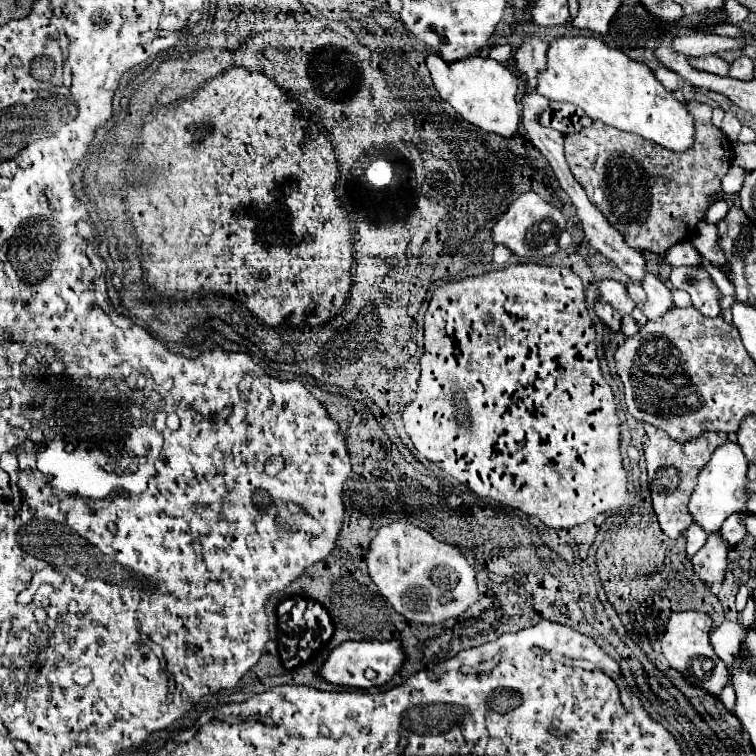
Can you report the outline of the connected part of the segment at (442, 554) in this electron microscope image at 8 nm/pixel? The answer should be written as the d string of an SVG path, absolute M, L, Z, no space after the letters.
M390 523L378 529L366 555L368 573L390 605L412 623L436 625L470 609L480 593L476 573L458 547L438 541L412 523Z

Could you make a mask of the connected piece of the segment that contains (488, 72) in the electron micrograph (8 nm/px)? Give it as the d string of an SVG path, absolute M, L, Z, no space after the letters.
M430 53L426 57L426 67L432 75L434 87L438 89L440 97L446 103L450 103L458 111L458 115L464 117L468 123L474 123L480 129L498 133L502 137L512 137L518 131L520 121L520 111L516 103L518 77L510 73L502 63L480 55L446 63L440 55Z

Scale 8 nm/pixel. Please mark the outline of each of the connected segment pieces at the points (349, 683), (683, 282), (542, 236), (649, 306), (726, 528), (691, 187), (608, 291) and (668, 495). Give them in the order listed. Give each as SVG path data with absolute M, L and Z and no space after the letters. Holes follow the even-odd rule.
M346 641L338 645L320 669L320 677L334 685L370 689L388 683L406 663L406 653L400 641ZM372 671L372 675L368 673Z
M702 263L672 269L670 281L676 289L684 289L692 297L692 303L700 313L710 317L720 315L722 293Z
M528 191L520 195L510 205L510 209L500 217L500 221L494 225L494 241L504 243L506 247L512 249L512 253L524 255L528 259L536 255L550 255L550 253L556 253L558 239L566 229L566 225L568 225L566 217L558 207L546 203L538 193Z
M648 267L644 269L644 277L642 277L642 287L648 295L648 303L642 307L642 313L648 317L648 319L658 319L660 315L668 313L672 307L674 307L674 301L672 301L672 295L670 291L666 289L666 285L648 271Z
M736 511L736 513L732 513L728 519L726 519L726 523L722 525L722 537L730 543L730 545L736 545L738 541L742 541L744 539L744 535L746 535L746 527L744 527L744 517L748 515L748 511Z
M686 101L684 105L686 105L688 113L694 117L694 131L696 131L696 133L694 133L694 143L692 143L692 147L686 149L686 151L682 151L682 153L668 151L668 149L664 149L664 147L658 147L656 143L648 143L648 139L640 139L640 137L636 137L636 135L632 135L632 133L620 131L620 129L616 129L616 127L608 127L608 125L604 125L604 123L594 123L594 121L592 121L590 127L584 127L582 131L570 133L570 135L564 137L564 153L566 153L566 161L568 161L568 167L570 167L572 175L574 175L576 181L584 187L588 199L590 199L592 203L596 203L596 207L600 207L600 211L602 211L602 215L608 219L608 223L612 223L612 227L616 227L616 229L622 233L622 237L626 239L626 243L632 245L634 249L648 249L648 251L654 251L654 253L666 253L674 243L678 243L678 241L690 237L692 231L694 231L694 227L702 221L702 215L706 213L706 207L710 205L710 195L720 189L720 181L722 181L722 177L726 175L726 171L728 171L728 167L730 167L730 163L732 163L732 145L730 145L730 141L726 139L726 135L724 135L722 131L718 131L718 129L712 125L712 121L710 121L710 119L712 119L712 109L710 109L706 103L698 103L698 101Z
M604 279L600 283L600 295L606 303L612 303L612 307L616 307L620 313L632 313L632 309L636 307L628 295L626 283L622 283L622 281Z
M660 429L648 437L648 441L644 445L646 471L648 471L654 511L658 515L658 523L660 523L664 535L676 539L694 523L692 513L688 511L688 501L696 487L698 473L710 461L710 455L714 453L714 449L720 447L724 441L726 441L726 433L714 433L714 431L706 431L700 437L684 441L684 443L672 439L668 433L664 433Z

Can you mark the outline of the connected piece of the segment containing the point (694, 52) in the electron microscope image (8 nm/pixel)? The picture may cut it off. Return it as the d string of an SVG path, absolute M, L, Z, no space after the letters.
M690 33L684 37L674 37L672 49L676 53L682 53L686 57L700 57L700 55L712 55L720 51L732 51L732 49L744 49L746 43L734 41L728 37L720 35L700 35L700 33Z

